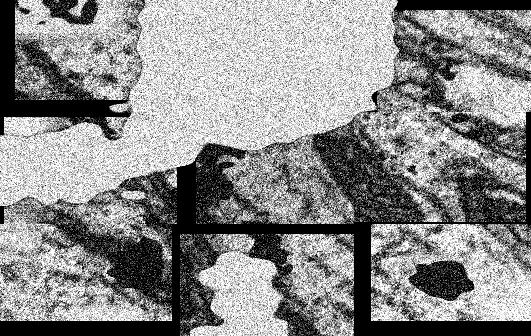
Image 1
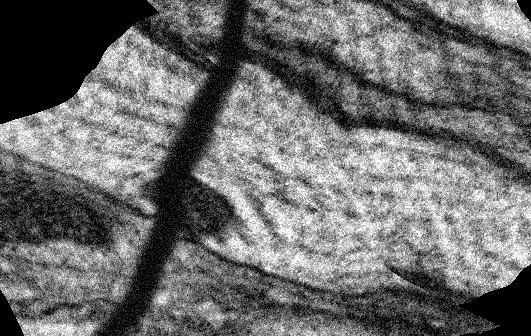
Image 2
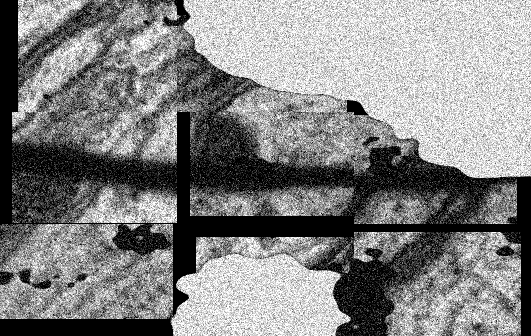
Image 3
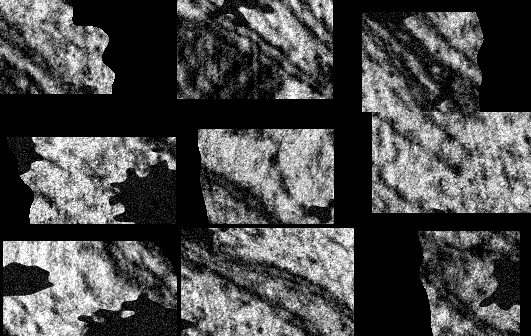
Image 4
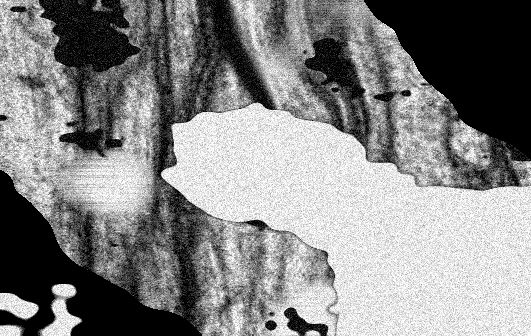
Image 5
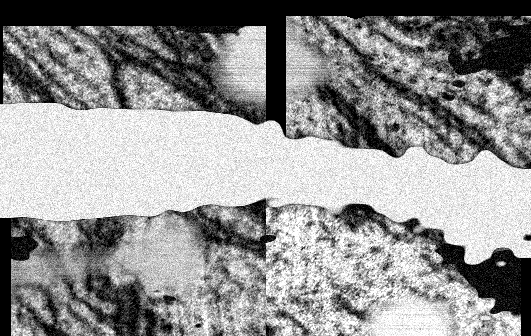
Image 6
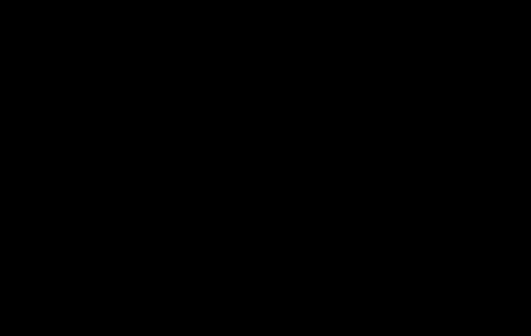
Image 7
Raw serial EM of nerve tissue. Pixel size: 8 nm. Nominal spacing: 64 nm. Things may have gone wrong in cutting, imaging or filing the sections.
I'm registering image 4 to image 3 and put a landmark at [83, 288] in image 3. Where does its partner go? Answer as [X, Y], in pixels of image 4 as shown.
[57, 157]

